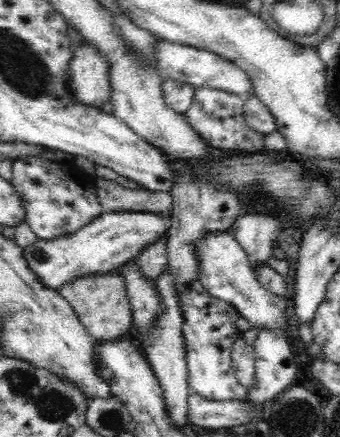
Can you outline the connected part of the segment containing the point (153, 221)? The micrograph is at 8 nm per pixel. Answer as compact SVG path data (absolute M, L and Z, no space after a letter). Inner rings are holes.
M106 212L89 222L74 234L58 237L49 241L38 239L22 249L28 269L36 279L52 291L77 278L88 275L105 275L114 271L120 264L137 258L140 250L156 242L160 236L167 234L166 217L144 212Z

